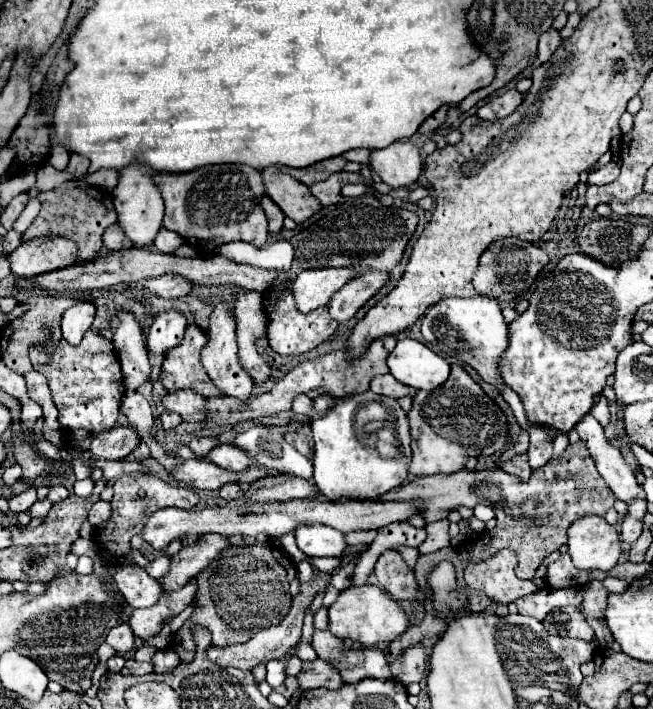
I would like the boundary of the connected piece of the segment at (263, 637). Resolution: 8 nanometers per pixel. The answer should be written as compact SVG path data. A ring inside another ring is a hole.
M317 572L311 580L311 584L301 584L301 590L299 594L295 596L293 604L291 604L291 612L283 618L281 624L277 626L271 626L271 628L263 628L259 630L249 642L245 644L233 644L233 646L223 646L223 648L209 648L207 650L207 656L209 660L213 660L215 664L227 668L227 666L233 666L233 668L241 668L241 670L251 670L253 666L257 664L267 664L269 660L277 660L277 658L283 658L291 648L297 646L299 638L301 638L301 628L303 628L303 618L305 618L305 610L311 606L313 598L319 594L319 592L325 592L331 584L331 574L327 572Z

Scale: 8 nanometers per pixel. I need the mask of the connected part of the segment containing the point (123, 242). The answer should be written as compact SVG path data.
M117 222L111 224L111 226L105 230L105 234L103 234L103 242L105 242L105 246L107 246L109 250L115 250L115 252L133 246L133 242L125 236L125 232L121 232L121 226L119 226Z

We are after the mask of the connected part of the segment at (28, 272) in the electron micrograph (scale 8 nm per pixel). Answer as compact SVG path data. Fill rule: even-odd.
M45 236L23 242L13 254L9 254L11 268L17 276L33 278L43 272L59 270L77 262L77 246L69 238Z

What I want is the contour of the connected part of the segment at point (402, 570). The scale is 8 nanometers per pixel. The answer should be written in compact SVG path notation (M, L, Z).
M385 550L377 564L375 564L375 576L379 584L397 600L415 600L417 588L415 588L415 576L413 570L403 562L401 554L395 550Z

